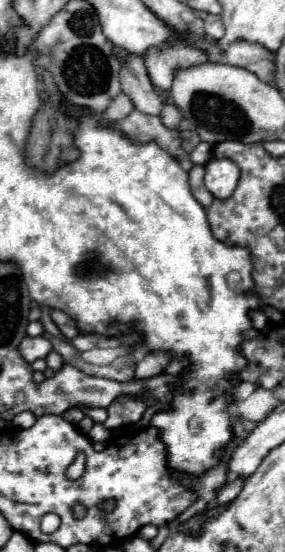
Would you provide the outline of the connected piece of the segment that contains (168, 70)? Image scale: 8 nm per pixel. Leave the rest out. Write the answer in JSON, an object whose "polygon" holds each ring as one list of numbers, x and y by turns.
{"polygon":[[176,44,176,48,164,48,164,52,152,52,152,56,144,56,144,62,152,76,152,84,156,84,156,88,160,90,168,90,172,86,172,76,176,68,202,64,206,60,208,56,204,56,204,52,188,48,188,44]]}

